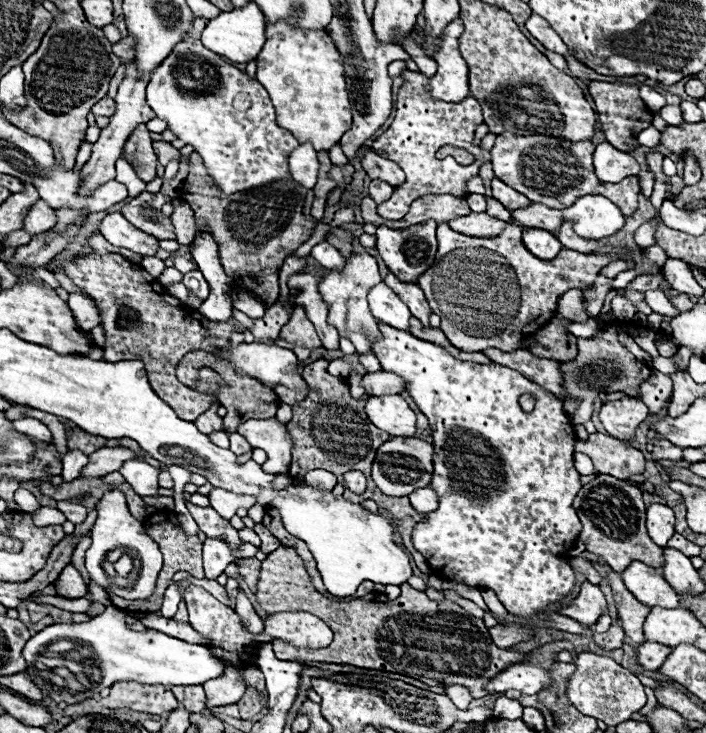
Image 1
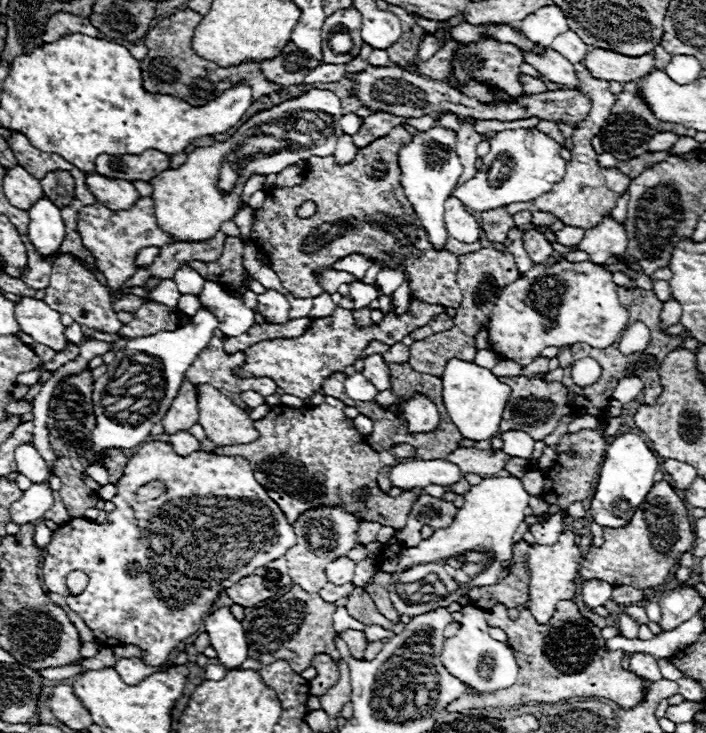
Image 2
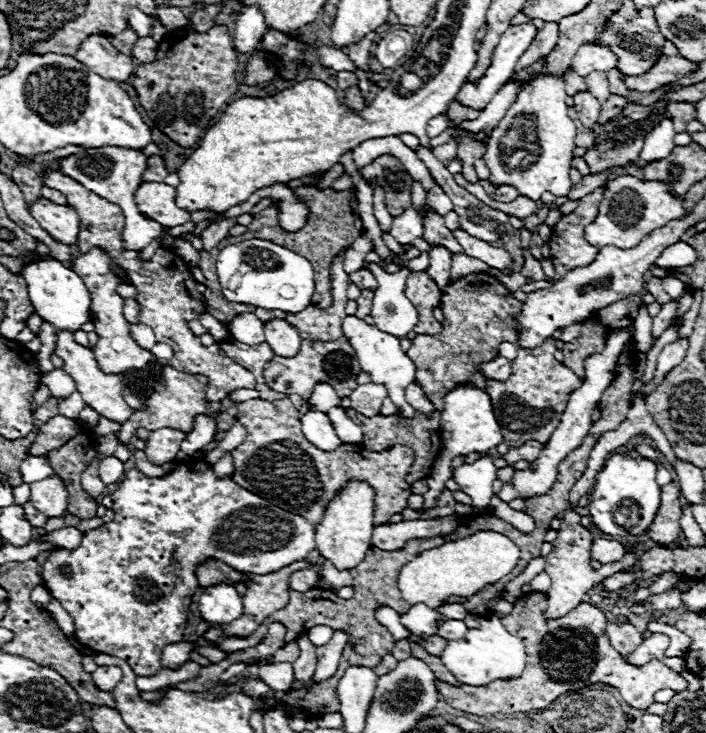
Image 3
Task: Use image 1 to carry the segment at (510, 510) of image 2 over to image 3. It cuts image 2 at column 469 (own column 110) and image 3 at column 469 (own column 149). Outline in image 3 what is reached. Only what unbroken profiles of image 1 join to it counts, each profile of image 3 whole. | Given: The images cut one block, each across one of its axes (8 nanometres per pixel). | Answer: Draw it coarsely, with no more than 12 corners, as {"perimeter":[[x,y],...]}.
{"perimeter":[[492,530],[406,562],[408,604],[444,606],[512,572],[518,546]]}

